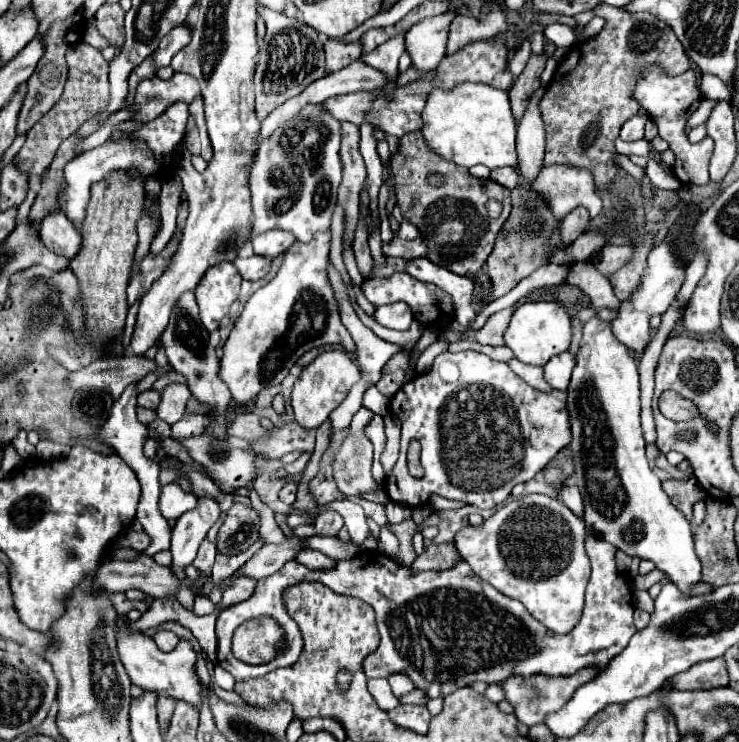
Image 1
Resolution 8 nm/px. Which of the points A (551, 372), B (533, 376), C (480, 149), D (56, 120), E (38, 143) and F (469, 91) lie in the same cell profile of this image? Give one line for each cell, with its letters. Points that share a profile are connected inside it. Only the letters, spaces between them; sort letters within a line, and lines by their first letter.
A
B
C F
D E

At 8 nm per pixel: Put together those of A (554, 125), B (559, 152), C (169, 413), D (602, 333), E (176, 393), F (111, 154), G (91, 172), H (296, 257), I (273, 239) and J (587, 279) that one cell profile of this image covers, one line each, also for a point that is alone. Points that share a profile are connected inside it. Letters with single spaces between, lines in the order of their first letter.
A B
C E
D
F G
H
I
J

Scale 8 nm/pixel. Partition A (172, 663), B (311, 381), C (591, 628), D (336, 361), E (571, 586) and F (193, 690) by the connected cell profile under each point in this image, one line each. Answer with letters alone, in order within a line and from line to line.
A F
B D
C
E

